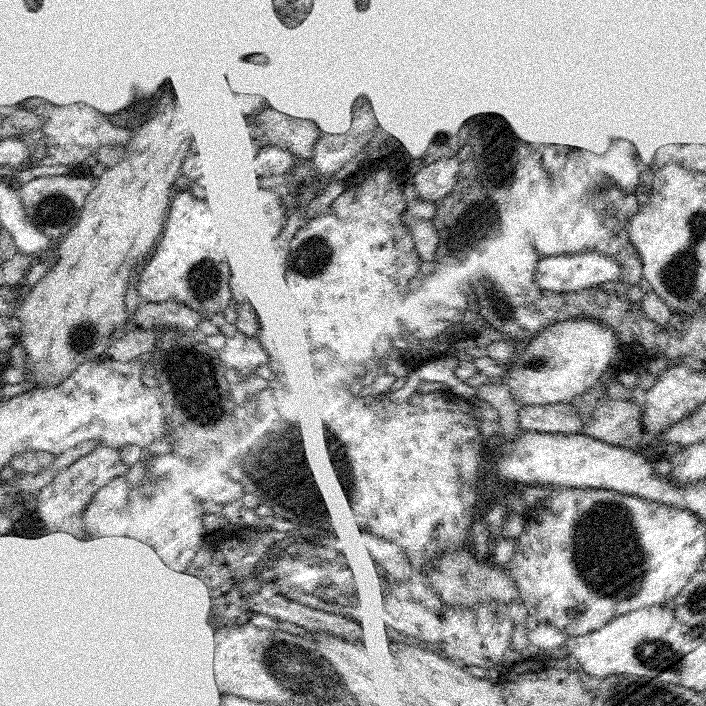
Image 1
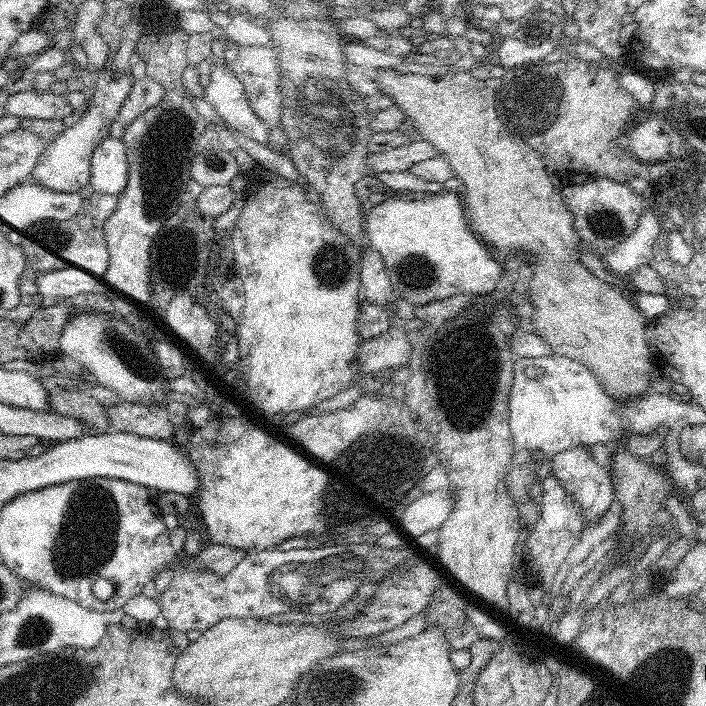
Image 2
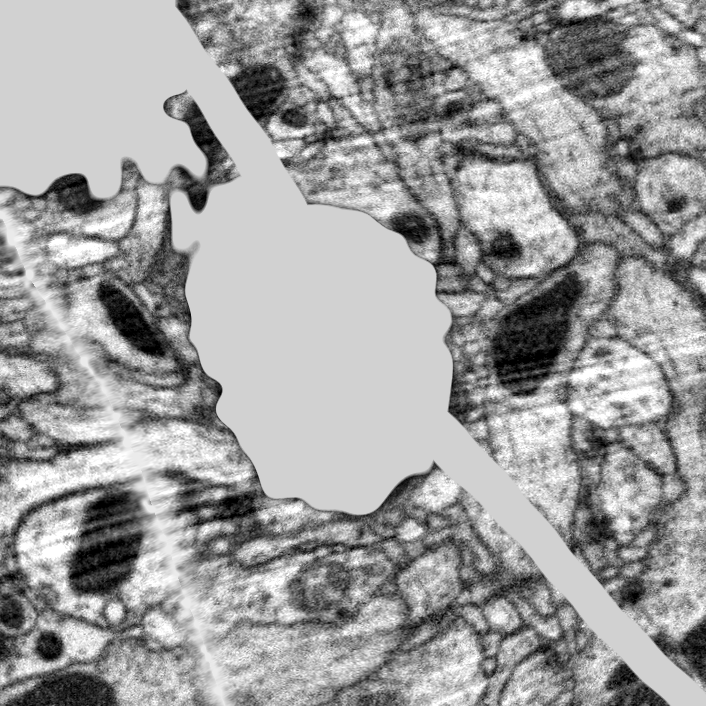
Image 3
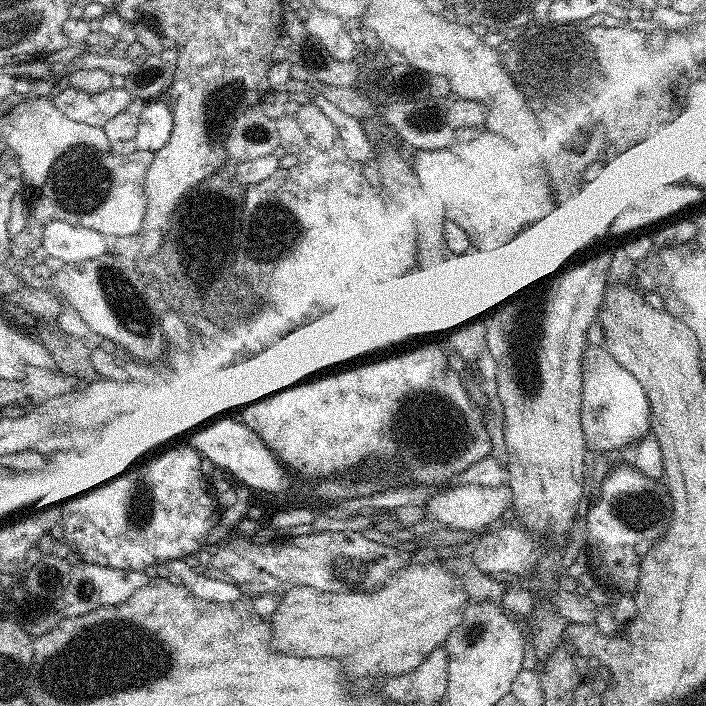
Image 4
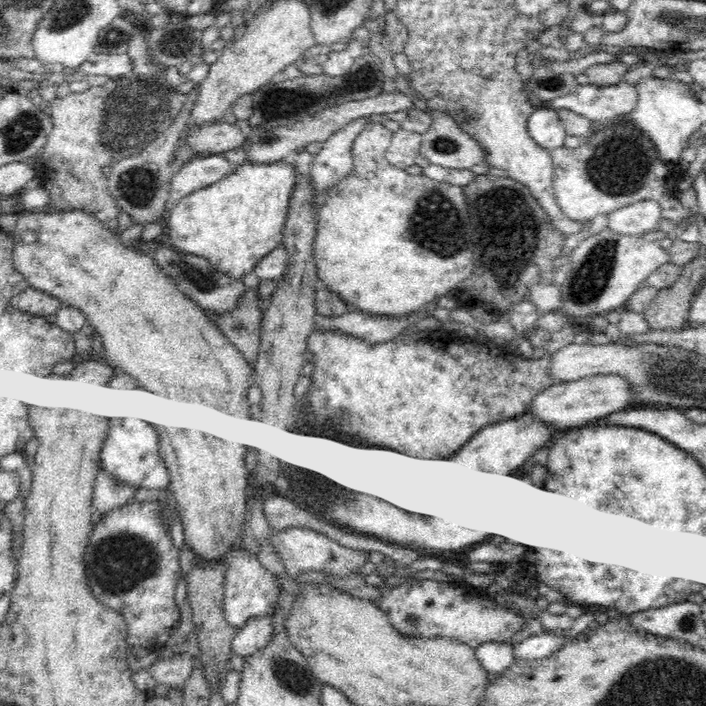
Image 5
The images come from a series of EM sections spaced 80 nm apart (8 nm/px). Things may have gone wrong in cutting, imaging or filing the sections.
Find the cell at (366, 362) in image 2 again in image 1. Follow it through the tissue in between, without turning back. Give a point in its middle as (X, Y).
(242, 352)

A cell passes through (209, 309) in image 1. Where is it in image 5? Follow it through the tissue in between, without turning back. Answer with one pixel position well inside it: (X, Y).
(236, 220)

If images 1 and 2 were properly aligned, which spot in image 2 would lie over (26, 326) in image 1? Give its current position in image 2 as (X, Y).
(639, 333)

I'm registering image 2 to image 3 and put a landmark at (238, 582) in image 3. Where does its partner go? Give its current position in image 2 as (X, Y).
(217, 576)

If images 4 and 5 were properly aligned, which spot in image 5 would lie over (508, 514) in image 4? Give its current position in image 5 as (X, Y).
(257, 555)

